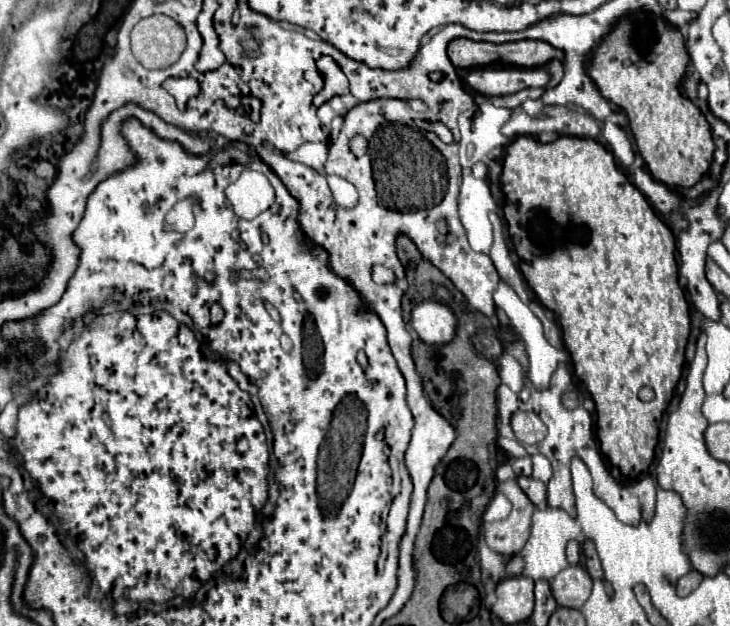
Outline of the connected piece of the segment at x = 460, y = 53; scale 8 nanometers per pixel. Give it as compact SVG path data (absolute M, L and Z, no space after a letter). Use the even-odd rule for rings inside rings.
M458 38L450 42L448 56L458 68L478 68L494 64L534 68L546 64L552 58L564 60L564 52L554 50L550 44L538 40L494 44Z

